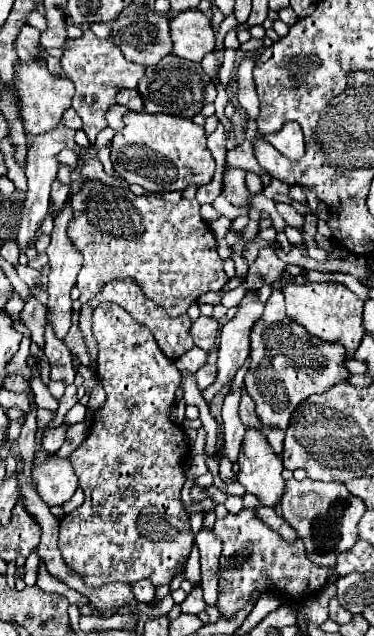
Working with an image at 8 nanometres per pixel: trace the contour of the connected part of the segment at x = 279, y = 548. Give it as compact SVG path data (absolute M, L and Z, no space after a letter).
M253 508L217 520L213 534L223 542L223 552L219 558L219 596L215 606L221 618L227 620L243 610L253 600L255 592L259 592L259 596L277 596L281 606L299 604L309 596L321 592L327 586L331 572L335 570L335 566L315 566L309 560L301 538L295 538L293 542L283 540L277 532L255 518Z

